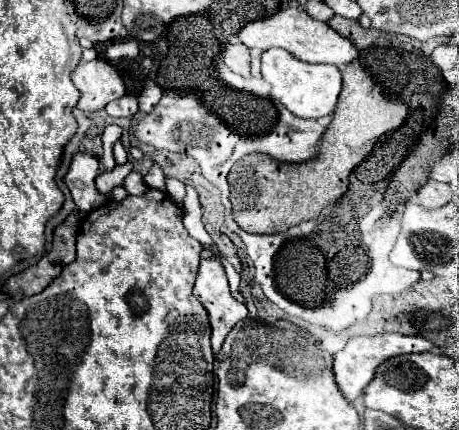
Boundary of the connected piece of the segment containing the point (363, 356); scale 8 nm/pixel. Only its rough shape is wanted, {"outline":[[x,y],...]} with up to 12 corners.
{"outline":[[404,334],[352,338],[332,362],[346,400],[362,394],[376,368],[434,344]]}

